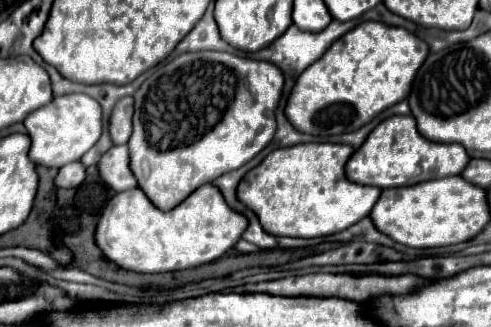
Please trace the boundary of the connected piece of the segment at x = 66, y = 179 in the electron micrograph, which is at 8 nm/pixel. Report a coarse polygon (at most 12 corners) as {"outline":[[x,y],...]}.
{"outline":[[81,161],[59,169],[57,187],[77,187],[85,181]]}

